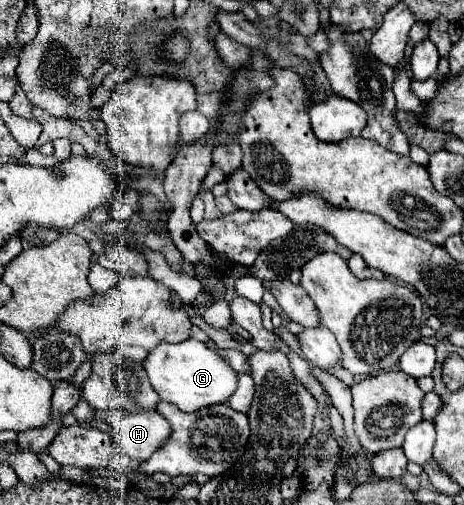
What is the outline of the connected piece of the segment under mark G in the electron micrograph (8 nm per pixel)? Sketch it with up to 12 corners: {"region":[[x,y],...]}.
{"region":[[194,338],[158,344],[144,370],[182,412],[226,404],[238,372]]}

